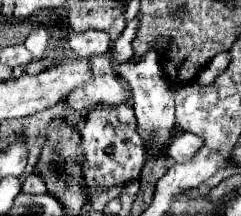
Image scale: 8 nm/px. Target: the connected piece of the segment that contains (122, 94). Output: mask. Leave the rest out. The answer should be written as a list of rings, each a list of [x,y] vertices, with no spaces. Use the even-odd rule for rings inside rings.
[[[94,55],[88,59],[92,79],[68,93],[66,105],[78,113],[90,111],[94,105],[116,105],[132,95],[128,85],[114,77],[110,55]]]

